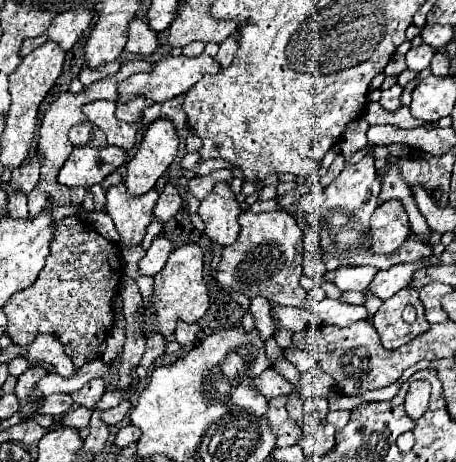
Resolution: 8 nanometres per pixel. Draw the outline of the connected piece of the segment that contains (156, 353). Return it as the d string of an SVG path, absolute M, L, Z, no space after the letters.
M149 333L149 335L147 335L147 347L145 347L145 353L143 353L143 357L141 357L141 363L139 363L139 367L137 367L139 379L145 379L149 365L151 365L157 357L161 357L161 355L165 353L165 343L167 343L167 341L165 341L165 337L163 337L161 333Z

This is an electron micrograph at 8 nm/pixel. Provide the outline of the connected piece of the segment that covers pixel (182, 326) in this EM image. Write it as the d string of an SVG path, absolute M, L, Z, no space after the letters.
M179 321L179 323L177 323L177 329L175 329L175 339L177 339L179 345L187 345L187 343L195 341L197 331L199 331L197 325L191 325L191 323L185 323L185 321Z

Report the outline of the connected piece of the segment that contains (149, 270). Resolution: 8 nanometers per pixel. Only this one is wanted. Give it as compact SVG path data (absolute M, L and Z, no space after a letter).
M155 237L151 247L147 249L145 257L139 261L139 273L141 275L149 275L149 277L155 277L167 263L169 259L169 253L171 253L173 245L169 239L165 237Z

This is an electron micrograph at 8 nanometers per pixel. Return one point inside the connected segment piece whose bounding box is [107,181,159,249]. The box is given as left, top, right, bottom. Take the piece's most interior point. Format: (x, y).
(131, 214)

